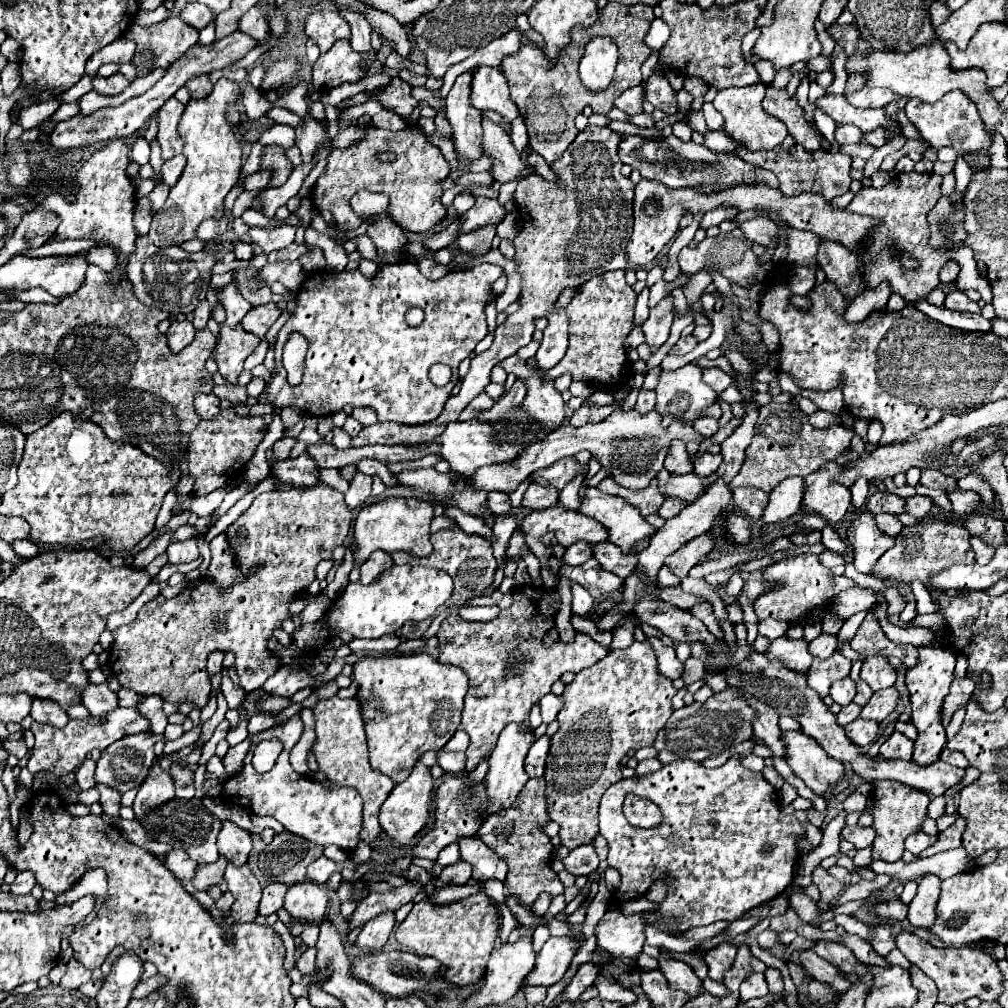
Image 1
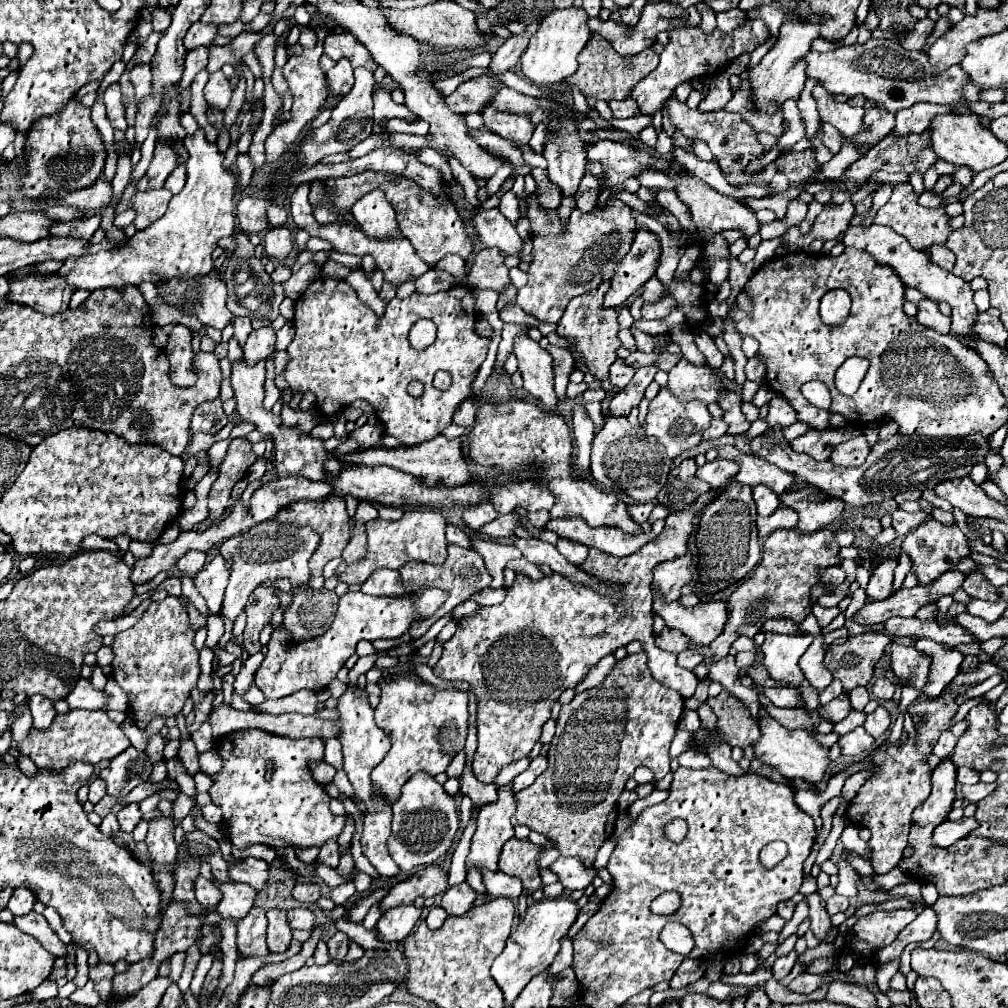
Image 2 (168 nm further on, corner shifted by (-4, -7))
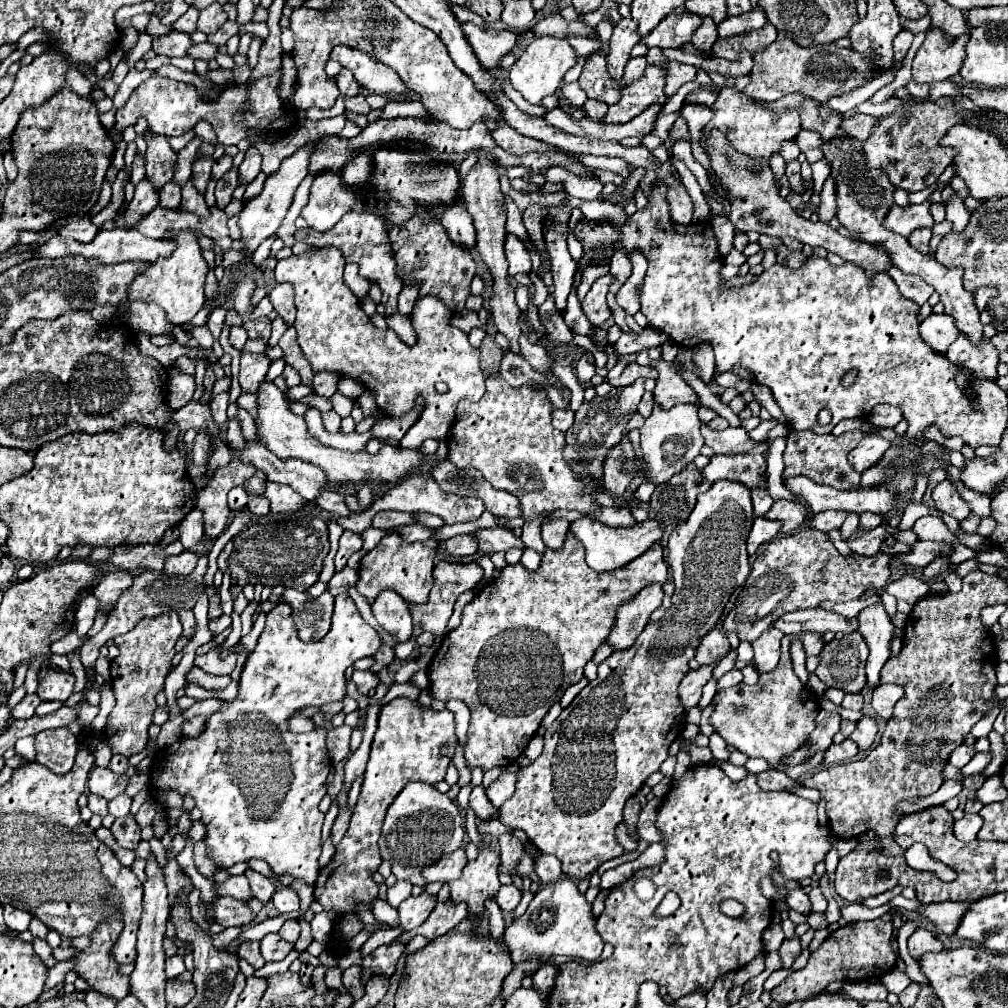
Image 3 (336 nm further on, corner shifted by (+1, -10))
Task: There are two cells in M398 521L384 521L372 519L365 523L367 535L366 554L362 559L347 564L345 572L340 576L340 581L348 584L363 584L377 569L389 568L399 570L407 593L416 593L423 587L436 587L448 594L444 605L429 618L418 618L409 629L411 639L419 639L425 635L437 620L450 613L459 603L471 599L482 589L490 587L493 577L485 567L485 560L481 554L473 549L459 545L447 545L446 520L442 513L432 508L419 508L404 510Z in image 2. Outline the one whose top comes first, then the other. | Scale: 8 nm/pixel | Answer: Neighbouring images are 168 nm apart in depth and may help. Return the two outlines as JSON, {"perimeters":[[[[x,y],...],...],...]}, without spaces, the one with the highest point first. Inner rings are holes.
{"perimeters":[[[[419,508],[404,510],[398,521],[384,521],[372,519],[365,523],[367,535],[366,554],[362,559],[347,564],[345,572],[340,576],[340,581],[348,584],[363,584],[377,569],[389,568],[399,570],[409,561],[418,560],[428,564],[442,564],[448,555],[446,541],[446,520],[442,513],[432,508]]],[[[452,544],[448,546],[448,555],[442,564],[434,565],[427,562],[412,560],[407,564],[402,565],[399,569],[401,578],[403,580],[403,586],[405,586],[407,593],[416,593],[417,590],[423,589],[423,587],[431,586],[436,587],[448,594],[448,599],[444,602],[444,605],[440,605],[439,609],[429,618],[418,618],[418,621],[414,621],[409,629],[409,635],[411,639],[419,639],[422,635],[425,635],[437,620],[441,619],[447,613],[450,613],[459,603],[463,603],[468,599],[471,599],[473,595],[476,595],[482,589],[490,587],[493,582],[493,577],[487,571],[485,567],[485,560],[481,554],[473,549],[467,549],[460,547],[459,545]]]]}

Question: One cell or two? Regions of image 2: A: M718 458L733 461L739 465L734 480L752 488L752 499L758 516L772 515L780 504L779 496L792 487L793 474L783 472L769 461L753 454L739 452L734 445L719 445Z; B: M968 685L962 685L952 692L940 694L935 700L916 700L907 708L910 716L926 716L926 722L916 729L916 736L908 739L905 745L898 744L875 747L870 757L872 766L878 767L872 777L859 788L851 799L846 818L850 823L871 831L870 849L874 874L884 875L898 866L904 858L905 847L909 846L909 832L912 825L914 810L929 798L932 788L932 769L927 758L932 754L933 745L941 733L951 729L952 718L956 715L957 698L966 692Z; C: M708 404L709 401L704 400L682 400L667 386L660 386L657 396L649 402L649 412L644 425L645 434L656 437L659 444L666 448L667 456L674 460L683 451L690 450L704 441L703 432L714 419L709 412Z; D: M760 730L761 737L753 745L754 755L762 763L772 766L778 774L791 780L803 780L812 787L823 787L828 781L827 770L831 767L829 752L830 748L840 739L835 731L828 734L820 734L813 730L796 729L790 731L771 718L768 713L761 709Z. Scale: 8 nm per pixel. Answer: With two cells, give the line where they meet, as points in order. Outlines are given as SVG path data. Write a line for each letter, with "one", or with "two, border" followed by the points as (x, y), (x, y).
A: two, border (752, 488), (759, 483), (766, 484), (779, 495)
B: one
C: one
D: two, border (814, 731), (811, 735), (820, 744), (829, 749)

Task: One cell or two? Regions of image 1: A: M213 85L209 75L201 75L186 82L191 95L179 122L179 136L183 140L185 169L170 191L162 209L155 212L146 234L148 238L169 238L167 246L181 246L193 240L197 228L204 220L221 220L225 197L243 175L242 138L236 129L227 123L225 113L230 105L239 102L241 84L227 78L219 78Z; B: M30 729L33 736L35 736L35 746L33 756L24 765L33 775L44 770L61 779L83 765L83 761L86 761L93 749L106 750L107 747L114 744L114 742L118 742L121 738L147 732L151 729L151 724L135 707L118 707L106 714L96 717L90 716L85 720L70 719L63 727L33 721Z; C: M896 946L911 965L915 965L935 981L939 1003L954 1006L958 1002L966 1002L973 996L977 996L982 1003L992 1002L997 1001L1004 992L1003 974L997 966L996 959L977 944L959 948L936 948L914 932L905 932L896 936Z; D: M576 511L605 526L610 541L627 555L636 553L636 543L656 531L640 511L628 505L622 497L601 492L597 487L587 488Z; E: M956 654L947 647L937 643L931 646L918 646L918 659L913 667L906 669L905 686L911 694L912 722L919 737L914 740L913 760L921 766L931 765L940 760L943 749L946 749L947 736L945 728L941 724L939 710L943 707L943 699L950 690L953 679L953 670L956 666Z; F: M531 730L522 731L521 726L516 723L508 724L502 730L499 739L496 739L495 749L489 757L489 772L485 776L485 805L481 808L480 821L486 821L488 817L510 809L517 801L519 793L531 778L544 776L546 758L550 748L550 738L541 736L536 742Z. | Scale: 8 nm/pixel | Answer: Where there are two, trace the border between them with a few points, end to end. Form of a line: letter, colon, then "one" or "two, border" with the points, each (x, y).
A: two, border (213, 85), (206, 97), (192, 100)
B: one
C: one
D: one
E: one
F: two, border (534, 742), (528, 748), (523, 763), (524, 771), (529, 779)

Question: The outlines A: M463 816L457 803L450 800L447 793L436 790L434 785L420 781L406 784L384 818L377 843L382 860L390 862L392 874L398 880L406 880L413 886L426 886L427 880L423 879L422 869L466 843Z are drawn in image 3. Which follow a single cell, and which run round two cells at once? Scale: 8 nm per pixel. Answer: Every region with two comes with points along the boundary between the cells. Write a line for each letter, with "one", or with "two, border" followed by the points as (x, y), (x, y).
A: one

